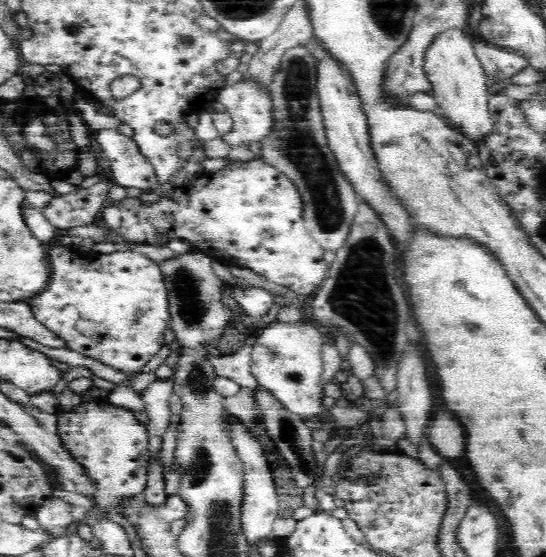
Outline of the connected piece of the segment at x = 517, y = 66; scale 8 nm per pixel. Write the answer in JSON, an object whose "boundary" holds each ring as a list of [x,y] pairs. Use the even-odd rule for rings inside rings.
{"boundary":[[[481,40],[475,44],[475,51],[488,79],[510,80],[529,66],[528,61],[519,52],[490,45]]]}

